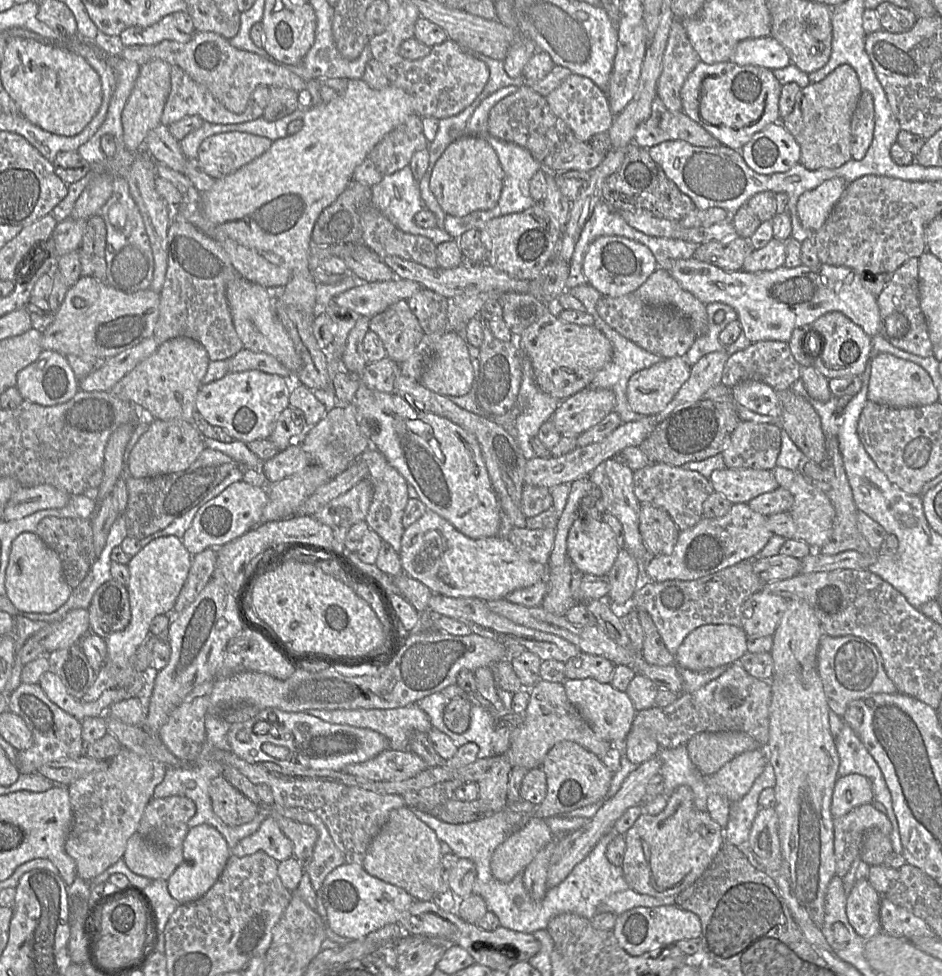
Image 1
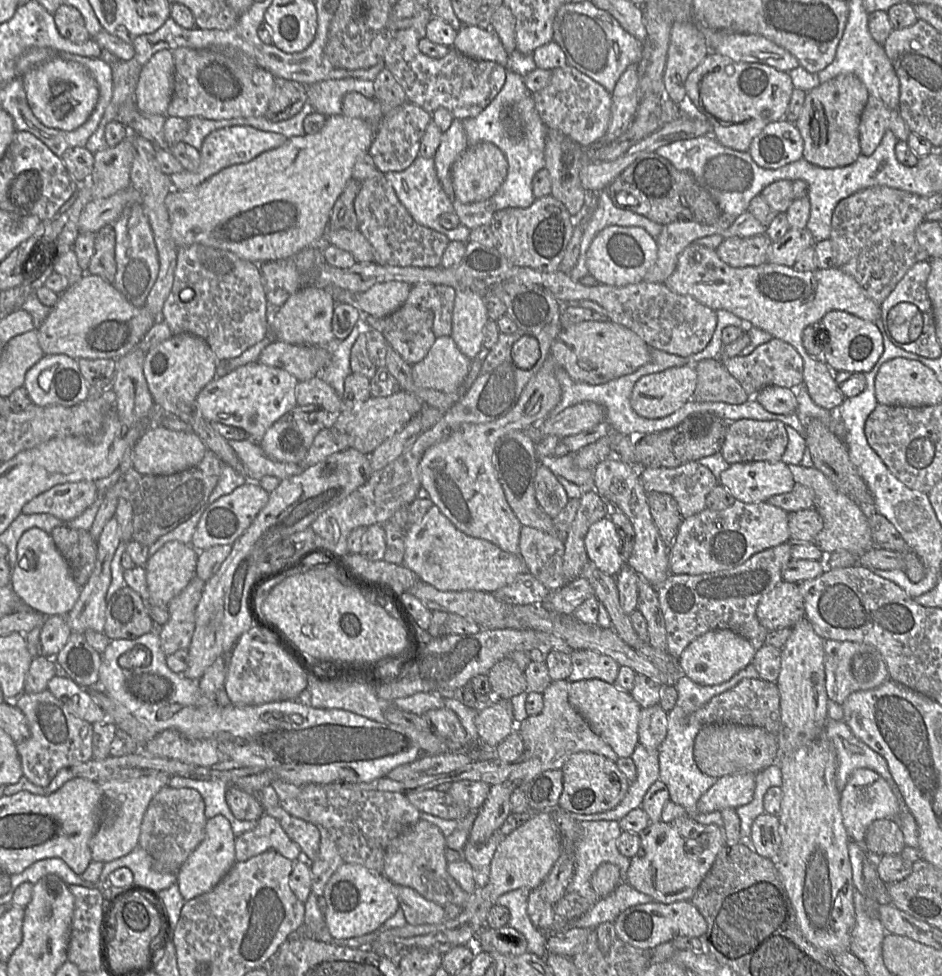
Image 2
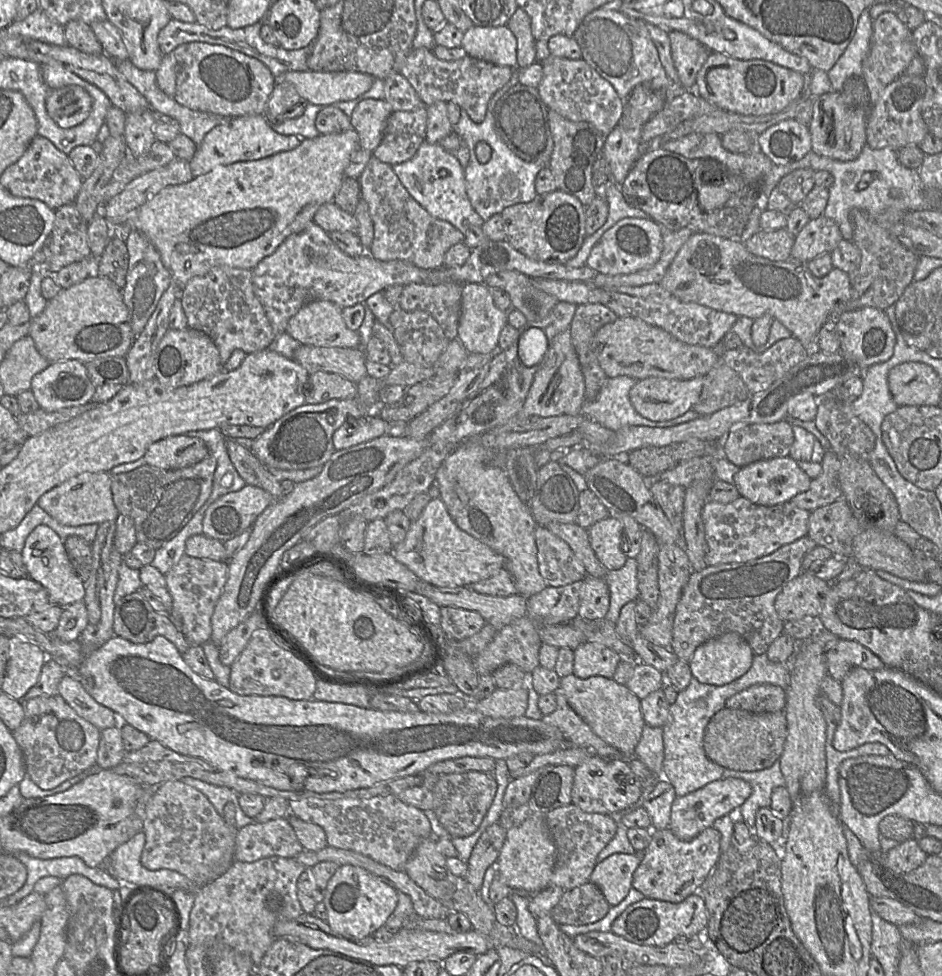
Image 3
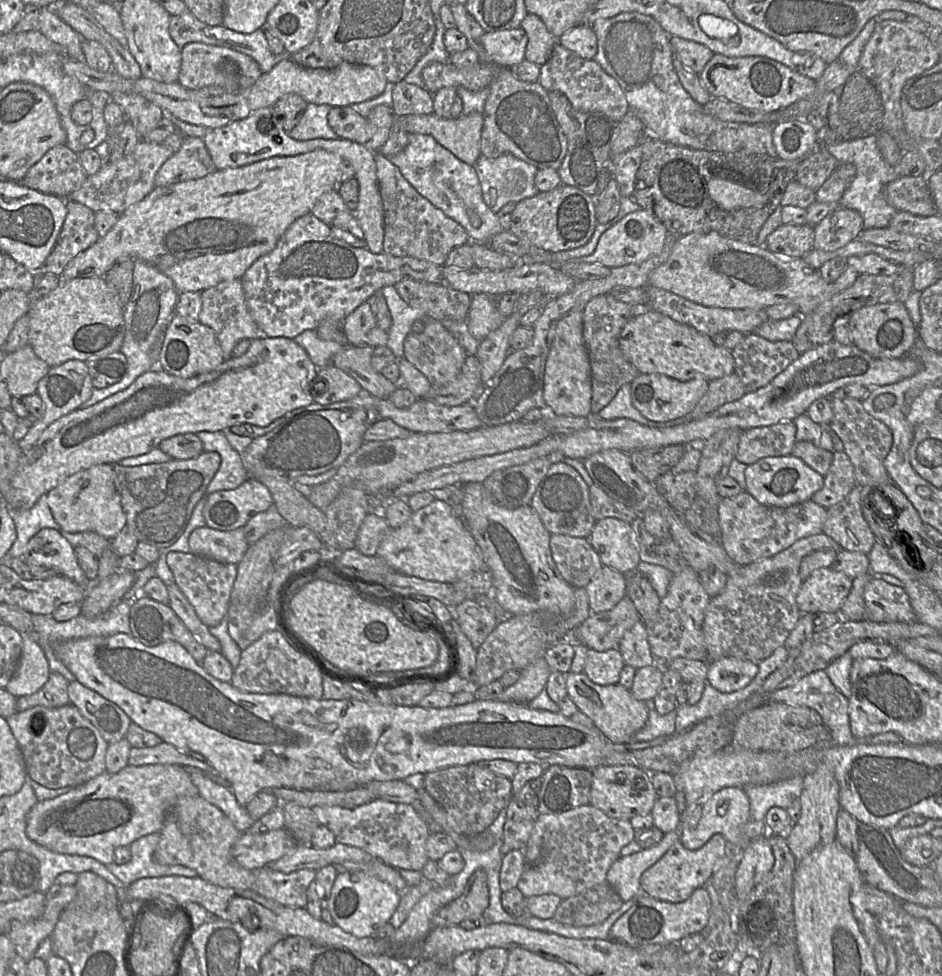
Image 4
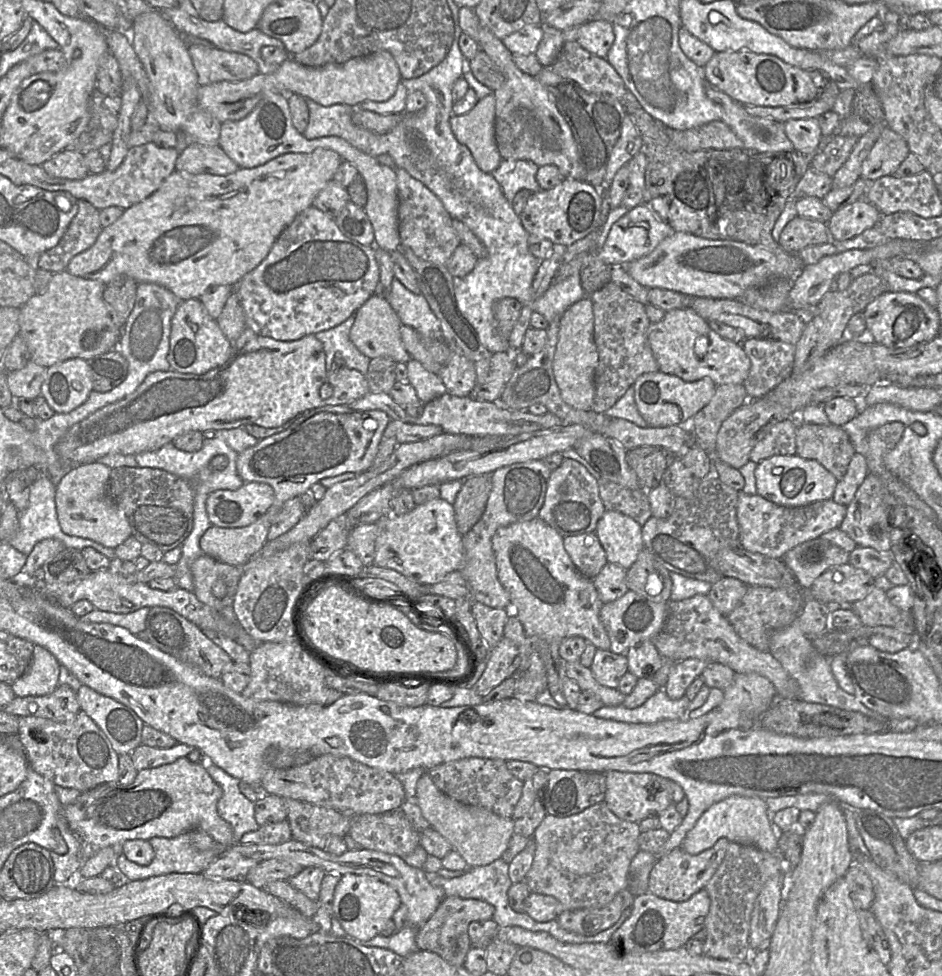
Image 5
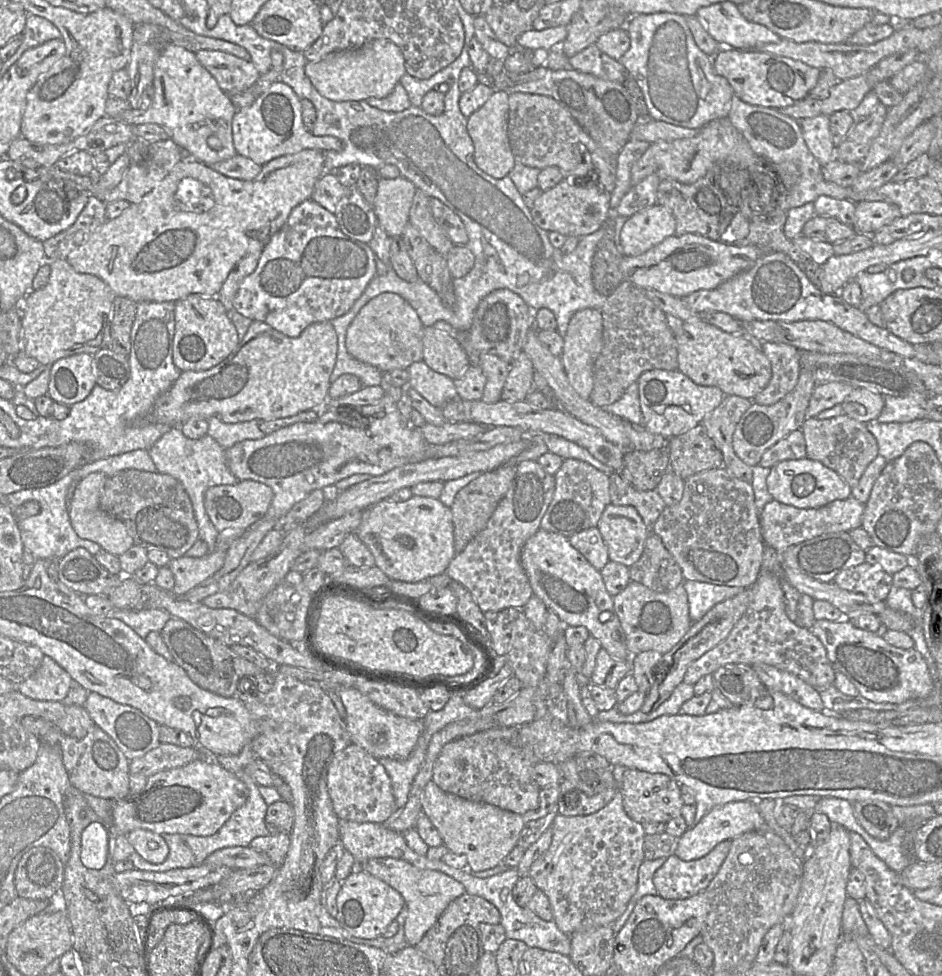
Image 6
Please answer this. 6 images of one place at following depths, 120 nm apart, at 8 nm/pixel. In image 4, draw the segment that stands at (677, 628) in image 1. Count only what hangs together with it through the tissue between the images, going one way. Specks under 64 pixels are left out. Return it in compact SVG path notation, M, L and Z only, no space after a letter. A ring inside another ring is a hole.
M824 533L799 539L774 556L741 565L728 573L724 590L711 597L704 615L703 633L708 661L723 656L735 656L754 662L770 656L783 646L802 614L796 597L802 584L800 564L813 551L842 550L837 542Z

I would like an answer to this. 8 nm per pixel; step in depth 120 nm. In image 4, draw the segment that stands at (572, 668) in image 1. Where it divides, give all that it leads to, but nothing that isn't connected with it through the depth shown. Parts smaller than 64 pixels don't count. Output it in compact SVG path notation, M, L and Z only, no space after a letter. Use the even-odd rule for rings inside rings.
M589 649L583 673L596 684L612 685L619 682L620 672L625 665L623 656L618 649L606 651Z

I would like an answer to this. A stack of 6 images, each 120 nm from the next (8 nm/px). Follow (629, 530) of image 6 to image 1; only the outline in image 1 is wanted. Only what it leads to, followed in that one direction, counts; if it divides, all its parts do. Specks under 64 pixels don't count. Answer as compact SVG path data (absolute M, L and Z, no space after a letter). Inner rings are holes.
M576 519L569 529L568 556L584 574L607 576L620 548L612 528L602 520Z

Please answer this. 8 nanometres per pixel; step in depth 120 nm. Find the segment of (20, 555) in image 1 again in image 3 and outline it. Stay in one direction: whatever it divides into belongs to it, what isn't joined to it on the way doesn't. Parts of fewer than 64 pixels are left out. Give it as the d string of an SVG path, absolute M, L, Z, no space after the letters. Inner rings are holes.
M46 525L37 526L26 538L21 555L27 569L27 577L47 589L52 605L66 607L84 601L84 583L72 566L62 540L51 528Z

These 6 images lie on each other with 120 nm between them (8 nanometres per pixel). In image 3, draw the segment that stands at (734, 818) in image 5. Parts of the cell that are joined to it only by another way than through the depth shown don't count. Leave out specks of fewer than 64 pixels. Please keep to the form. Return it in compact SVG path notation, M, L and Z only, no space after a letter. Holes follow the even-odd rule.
M725 777L713 781L701 789L687 795L676 797L671 806L669 829L679 839L689 841L704 829L712 827L714 821L722 816L735 813L749 798L752 787L740 778Z

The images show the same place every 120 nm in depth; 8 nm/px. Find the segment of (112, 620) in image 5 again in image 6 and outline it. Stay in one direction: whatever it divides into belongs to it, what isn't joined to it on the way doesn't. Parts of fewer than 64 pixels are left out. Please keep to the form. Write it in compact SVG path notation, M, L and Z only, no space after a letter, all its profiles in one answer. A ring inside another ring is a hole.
M146 608L140 610L113 609L107 615L121 620L143 639L152 632L160 632L172 616L163 609Z

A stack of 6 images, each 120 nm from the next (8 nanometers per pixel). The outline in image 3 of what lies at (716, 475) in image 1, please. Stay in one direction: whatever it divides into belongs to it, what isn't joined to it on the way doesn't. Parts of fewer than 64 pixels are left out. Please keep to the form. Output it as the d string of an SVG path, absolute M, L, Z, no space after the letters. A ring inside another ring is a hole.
M790 456L765 459L743 466L735 474L733 484L740 496L751 502L774 506L789 502L794 496L809 489L812 479Z

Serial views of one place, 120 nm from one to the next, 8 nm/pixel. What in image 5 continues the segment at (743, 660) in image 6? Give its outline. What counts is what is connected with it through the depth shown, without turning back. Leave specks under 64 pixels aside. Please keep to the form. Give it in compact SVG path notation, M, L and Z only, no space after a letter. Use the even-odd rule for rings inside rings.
M690 658L673 663L664 691L672 700L681 699L690 684L704 671L711 661Z

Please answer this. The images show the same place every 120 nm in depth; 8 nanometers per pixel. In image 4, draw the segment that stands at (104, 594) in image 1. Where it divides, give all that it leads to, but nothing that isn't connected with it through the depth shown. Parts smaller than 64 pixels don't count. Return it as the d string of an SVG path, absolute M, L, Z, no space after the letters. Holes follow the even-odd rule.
M141 596L130 605L131 636L146 646L175 641L202 664L208 649L195 640L180 618L167 604Z

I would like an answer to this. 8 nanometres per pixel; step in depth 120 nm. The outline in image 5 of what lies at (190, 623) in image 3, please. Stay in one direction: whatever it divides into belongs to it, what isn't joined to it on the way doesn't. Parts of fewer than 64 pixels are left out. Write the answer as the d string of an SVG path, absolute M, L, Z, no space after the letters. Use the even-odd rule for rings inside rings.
M202 555L190 566L193 592L203 604L220 611L232 605L238 583L243 574L242 566L222 563Z

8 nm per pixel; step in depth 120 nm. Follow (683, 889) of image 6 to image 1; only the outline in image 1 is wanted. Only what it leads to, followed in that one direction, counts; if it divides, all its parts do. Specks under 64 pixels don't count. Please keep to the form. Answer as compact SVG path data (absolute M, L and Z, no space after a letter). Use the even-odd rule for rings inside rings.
M688 786L678 787L659 814L641 814L624 839L626 849L621 867L629 888L672 901L702 875L724 843L723 828L707 812L695 807Z

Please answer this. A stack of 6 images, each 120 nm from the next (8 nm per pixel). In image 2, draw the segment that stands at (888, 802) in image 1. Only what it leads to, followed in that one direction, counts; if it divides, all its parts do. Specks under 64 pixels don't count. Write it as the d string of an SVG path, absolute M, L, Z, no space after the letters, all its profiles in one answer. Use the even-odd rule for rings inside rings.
M829 719L826 723L826 736L836 750L836 786L839 793L844 789L850 775L856 769L871 769L887 781L900 805L897 816L903 816L905 804L889 772L886 760L858 739L843 720Z

